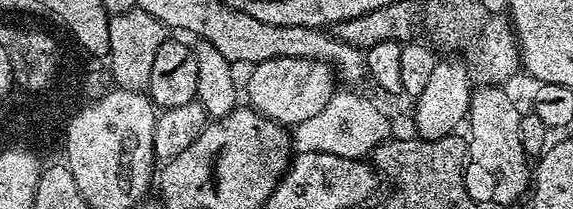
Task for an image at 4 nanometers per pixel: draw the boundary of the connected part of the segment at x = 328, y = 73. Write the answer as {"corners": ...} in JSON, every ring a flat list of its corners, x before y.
{"corners":[[274,57,249,71,247,106,288,129,317,115,338,90,337,72,329,64,313,59]]}

